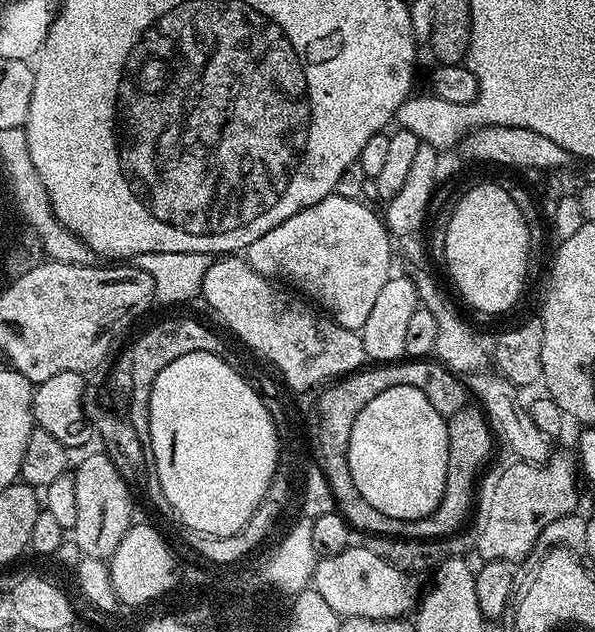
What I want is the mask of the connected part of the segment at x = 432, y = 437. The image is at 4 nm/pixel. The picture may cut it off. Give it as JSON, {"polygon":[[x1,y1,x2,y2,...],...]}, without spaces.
{"polygon":[[392,384,387,390,383,390,383,394,378,394,375,398,371,398,371,402,367,402,367,406,363,406,359,410,359,414,355,418,355,426,351,426,349,469,359,494,363,494,363,498,367,498,367,502,371,502,371,506,375,506,375,510,379,510,379,514,387,514,387,518,420,520,427,517,432,511,436,510,440,498,444,496,444,482,447,478,448,432,449,425,446,417,441,416,439,410,435,410,435,406,431,406,431,402,427,402,427,394,423,394,423,390,415,390,415,386]]}

